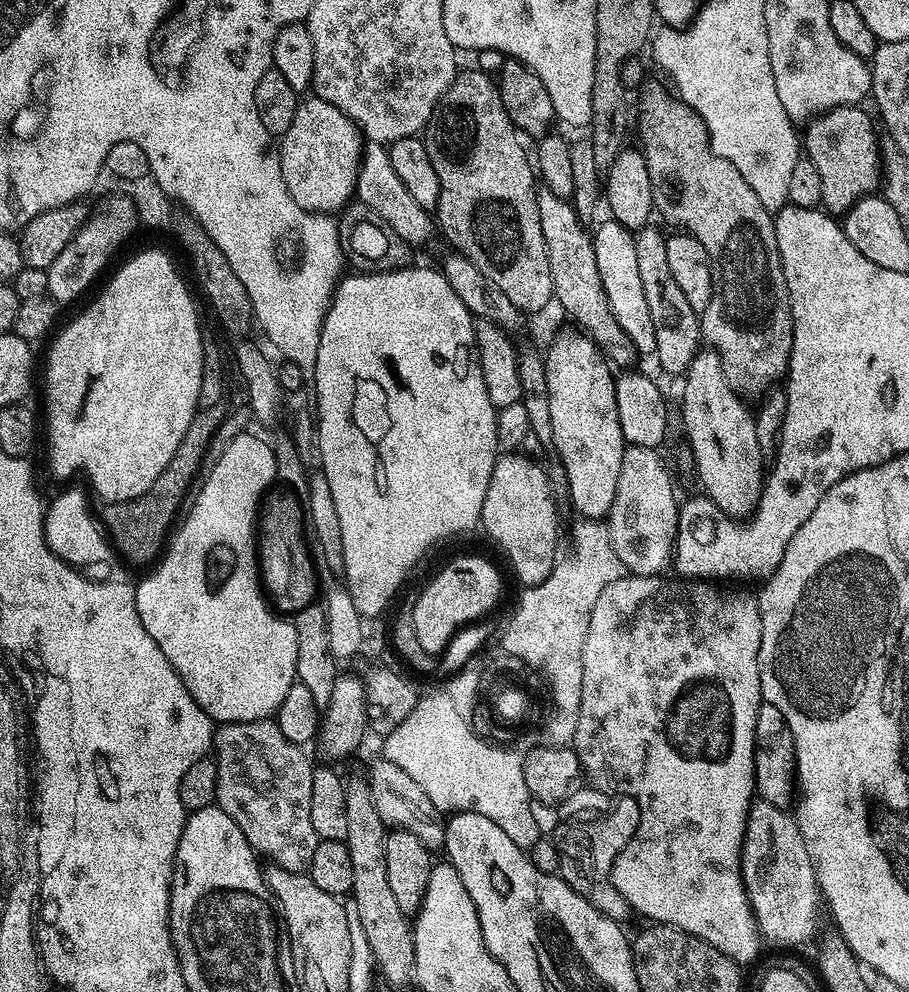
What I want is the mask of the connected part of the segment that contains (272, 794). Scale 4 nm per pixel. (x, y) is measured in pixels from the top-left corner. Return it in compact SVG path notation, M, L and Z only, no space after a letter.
M275 719L255 720L254 722L242 722L241 724L220 724L214 732L214 759L216 761L216 769L218 770L218 790L216 791L216 804L226 814L230 814L230 818L234 818L234 822L238 826L238 830L242 830L242 834L246 838L246 842L250 842L252 851L261 857L269 856L271 863L277 868L285 868L291 872L304 872L308 868L311 859L314 856L315 847L320 842L320 837L316 835L314 830L314 821L310 818L310 790L314 786L314 778L312 770L313 761L308 761L308 756L303 747L294 742L290 742L282 735L282 730L278 730Z

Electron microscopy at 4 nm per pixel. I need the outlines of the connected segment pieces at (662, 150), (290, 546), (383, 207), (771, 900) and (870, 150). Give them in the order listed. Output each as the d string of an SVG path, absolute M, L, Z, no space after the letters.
M660 88L650 89L648 109L640 116L640 136L648 143L648 169L654 178L660 179L661 176L668 183L676 199L672 204L673 214L685 224L681 225L688 235L698 238L698 242L706 246L706 254L710 258L714 294L710 298L710 306L706 306L700 316L703 343L720 355L730 386L741 398L760 398L787 377L792 349L792 311L782 258L778 254L776 221L773 213L758 202L758 194L750 190L746 178L738 174L734 165L714 154L702 117L687 104L669 96Z
M271 489L262 500L257 537L258 572L263 589L271 597L275 609L293 616L315 601L320 582L316 580L312 553L305 544L303 503L291 489L279 489Z
M371 142L363 145L360 169L356 175L355 199L370 210L374 210L374 214L378 214L382 222L390 222L394 234L398 234L398 238L402 238L410 246L422 243L431 234L432 228L434 232L433 213L418 206L418 202L414 202L414 197L406 191L406 186L402 186L385 145Z
M757 799L748 812L740 873L761 937L780 944L804 944L816 936L820 924L822 893L810 862L806 842L791 811Z
M847 104L841 108L831 108L828 112L819 113L807 121L802 132L802 148L806 159L814 162L818 174L822 178L823 207L832 214L849 212L863 197L873 195L882 184L882 143L876 137L876 128L872 120L863 112L863 107Z

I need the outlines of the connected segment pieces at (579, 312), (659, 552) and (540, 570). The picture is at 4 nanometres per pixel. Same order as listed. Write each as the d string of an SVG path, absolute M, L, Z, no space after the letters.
M541 187L536 193L538 214L542 222L542 238L546 238L546 258L550 258L550 278L555 303L561 304L586 335L601 349L617 369L624 370L638 360L634 342L626 338L626 330L618 326L614 310L602 290L602 278L598 274L598 258L594 258L593 233L580 220L571 200L558 198L549 188Z
M625 447L618 490L606 517L614 554L618 554L622 566L634 576L659 576L674 560L680 510L672 489L672 476L660 454L655 448Z
M504 454L497 459L494 470L490 474L490 486L486 486L486 498L480 511L482 528L488 531L488 536L508 555L516 576L521 585L531 586L542 582L556 565L556 500L552 497L554 485L549 473L539 468L533 457L523 454Z

